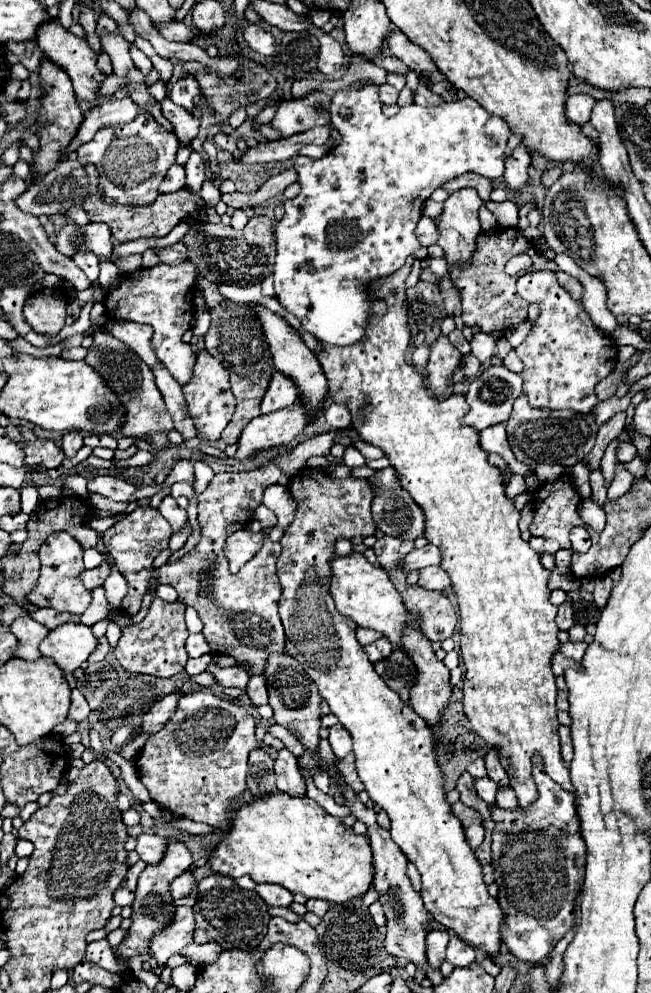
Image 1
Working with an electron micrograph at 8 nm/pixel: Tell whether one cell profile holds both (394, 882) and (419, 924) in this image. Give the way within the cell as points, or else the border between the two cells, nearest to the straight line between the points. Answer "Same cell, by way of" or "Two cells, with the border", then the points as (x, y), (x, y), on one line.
Same cell, by way of (399, 879), (404, 890)

